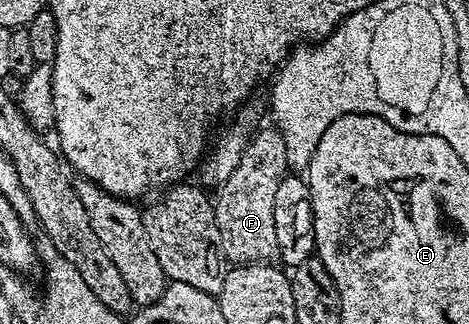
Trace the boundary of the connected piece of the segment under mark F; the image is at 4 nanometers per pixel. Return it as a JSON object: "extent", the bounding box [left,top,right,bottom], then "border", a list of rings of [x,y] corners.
{"extent":[213,125,289,264],"border":[[[268,125],[254,130],[249,144],[235,165],[235,173],[216,192],[213,212],[215,225],[219,225],[220,249],[230,264],[259,263],[273,261],[279,256],[279,240],[275,238],[275,193],[279,181],[289,171],[287,149],[276,126]]]}

